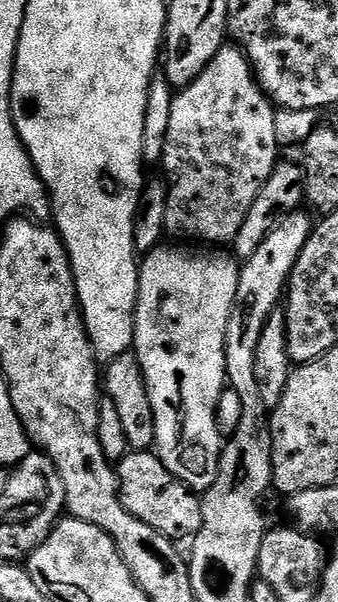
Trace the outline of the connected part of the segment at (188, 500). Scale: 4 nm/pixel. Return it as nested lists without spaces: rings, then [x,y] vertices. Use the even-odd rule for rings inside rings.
[[[149,450],[134,451],[127,454],[117,464],[118,485],[116,492],[119,503],[132,517],[148,525],[155,536],[163,535],[166,539],[189,540],[200,529],[202,520],[202,500],[197,494],[189,494],[171,482],[168,475],[150,467],[159,466],[158,458]]]

